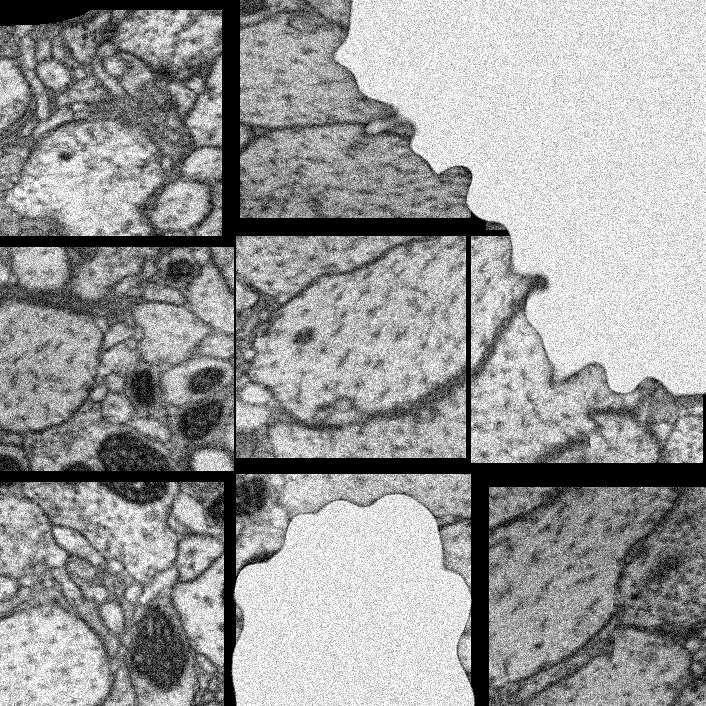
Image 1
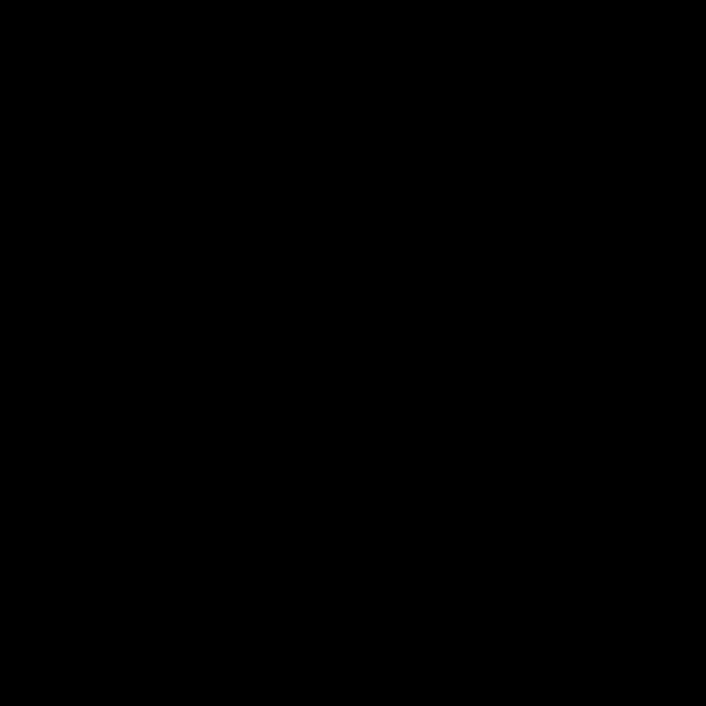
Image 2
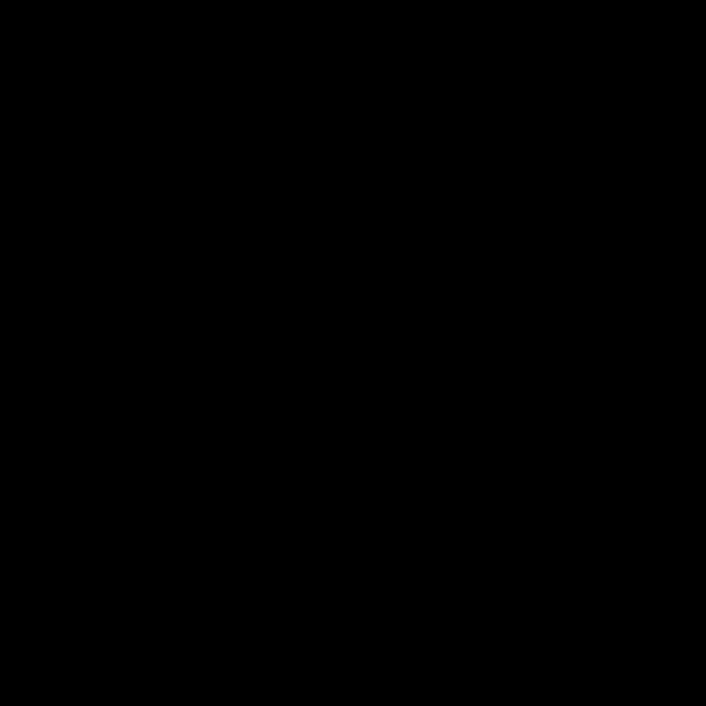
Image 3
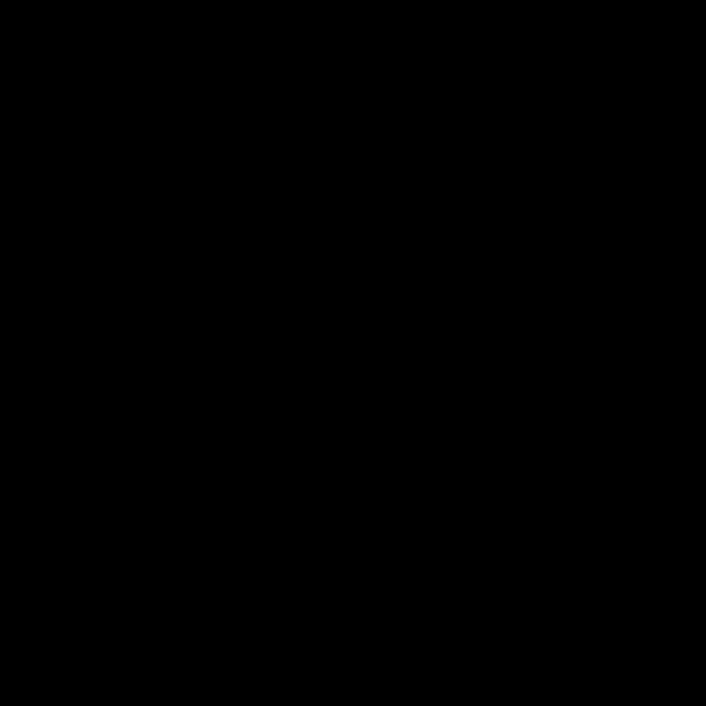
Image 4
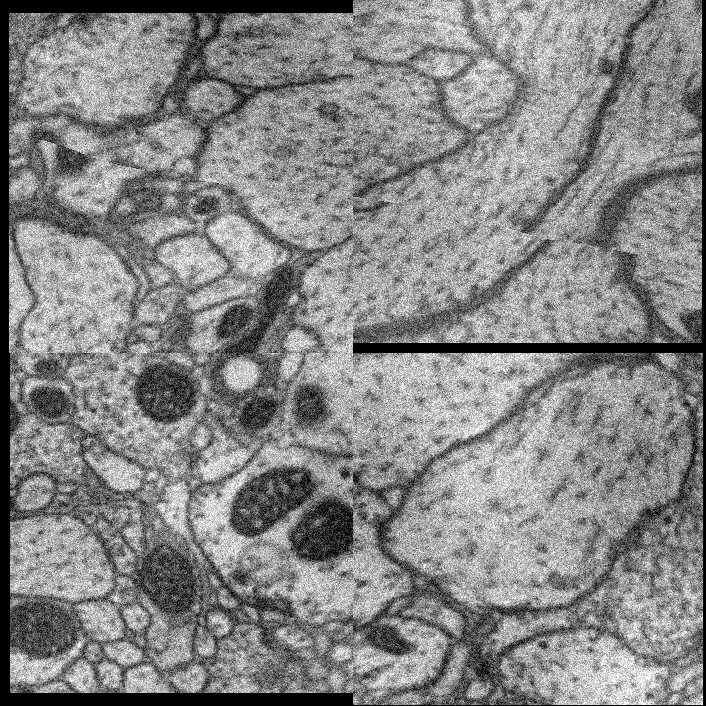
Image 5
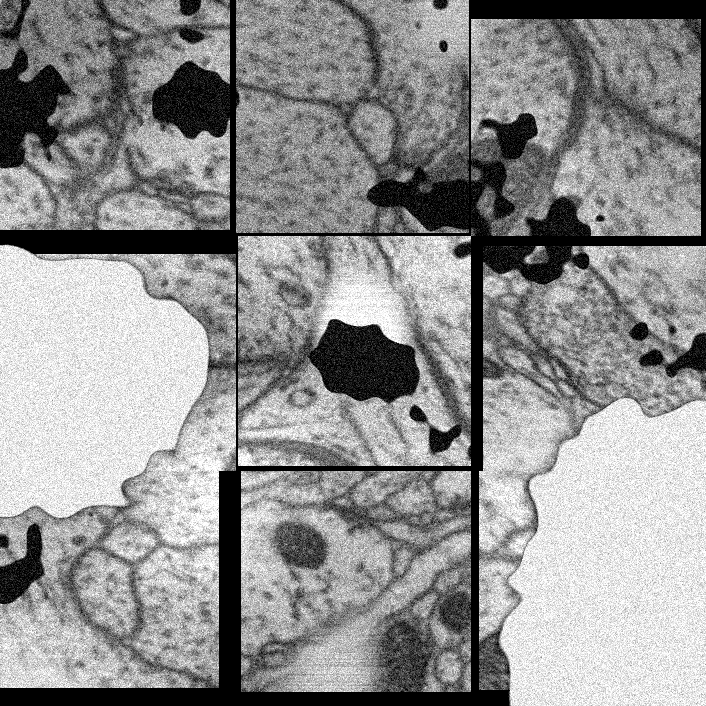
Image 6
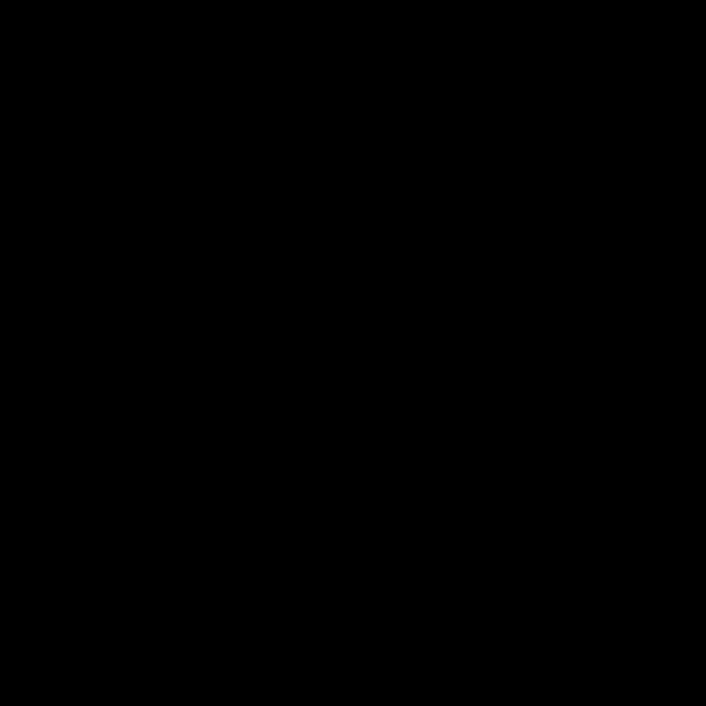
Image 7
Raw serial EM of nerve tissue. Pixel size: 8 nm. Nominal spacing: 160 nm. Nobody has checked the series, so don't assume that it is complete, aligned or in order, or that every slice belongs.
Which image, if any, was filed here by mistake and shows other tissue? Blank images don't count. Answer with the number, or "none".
none

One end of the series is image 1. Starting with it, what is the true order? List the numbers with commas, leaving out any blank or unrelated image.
1, 5, 6

